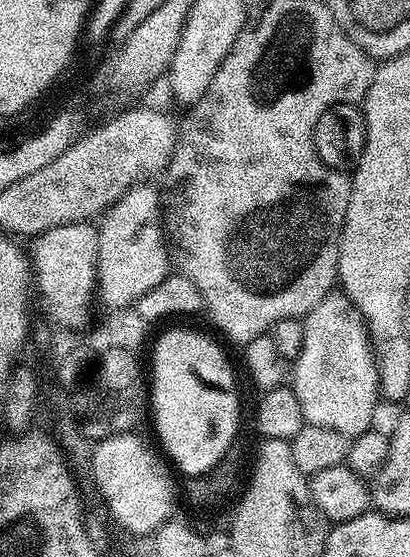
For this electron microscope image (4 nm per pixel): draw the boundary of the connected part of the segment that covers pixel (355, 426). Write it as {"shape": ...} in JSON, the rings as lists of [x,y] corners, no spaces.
{"shape":[[[332,292],[310,310],[302,319],[305,340],[301,340],[301,352],[293,360],[293,389],[297,400],[301,400],[303,421],[309,426],[333,428],[337,432],[354,436],[372,429],[375,405],[381,402],[379,377],[375,367],[375,354],[371,350],[371,338],[363,323],[361,312],[346,294]]]}

